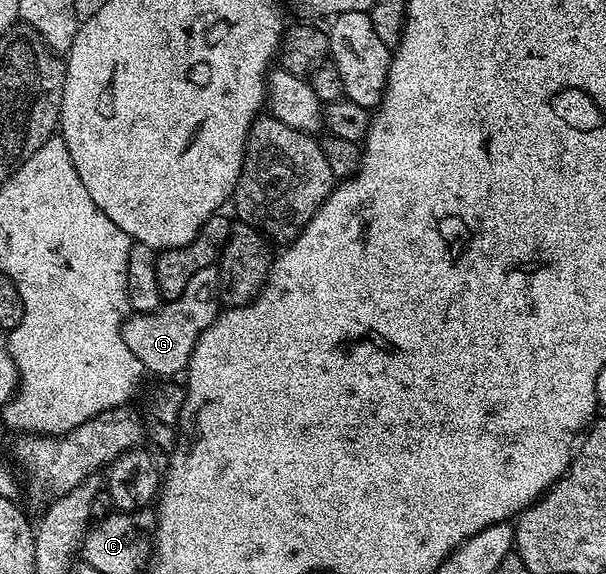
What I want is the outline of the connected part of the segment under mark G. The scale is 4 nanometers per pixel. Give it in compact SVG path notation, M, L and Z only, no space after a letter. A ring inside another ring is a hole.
M218 266L206 267L199 270L190 279L189 285L185 285L185 293L181 293L181 297L166 300L158 309L148 315L128 314L123 321L121 337L125 337L125 345L129 345L129 353L133 353L133 357L137 357L137 361L141 361L144 372L151 374L152 371L155 375L175 377L178 371L179 374L186 372L187 363L191 360L191 354L201 337L201 333L205 333L205 329L209 329L209 325L213 325L213 321L219 316L220 310L219 269Z

